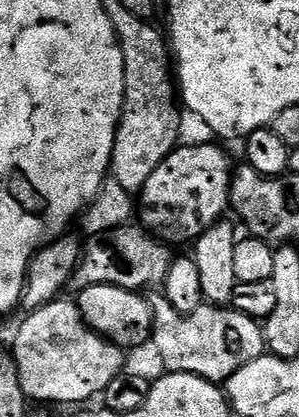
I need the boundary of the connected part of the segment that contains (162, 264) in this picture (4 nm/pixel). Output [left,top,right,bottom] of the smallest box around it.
[72,225,174,292]

